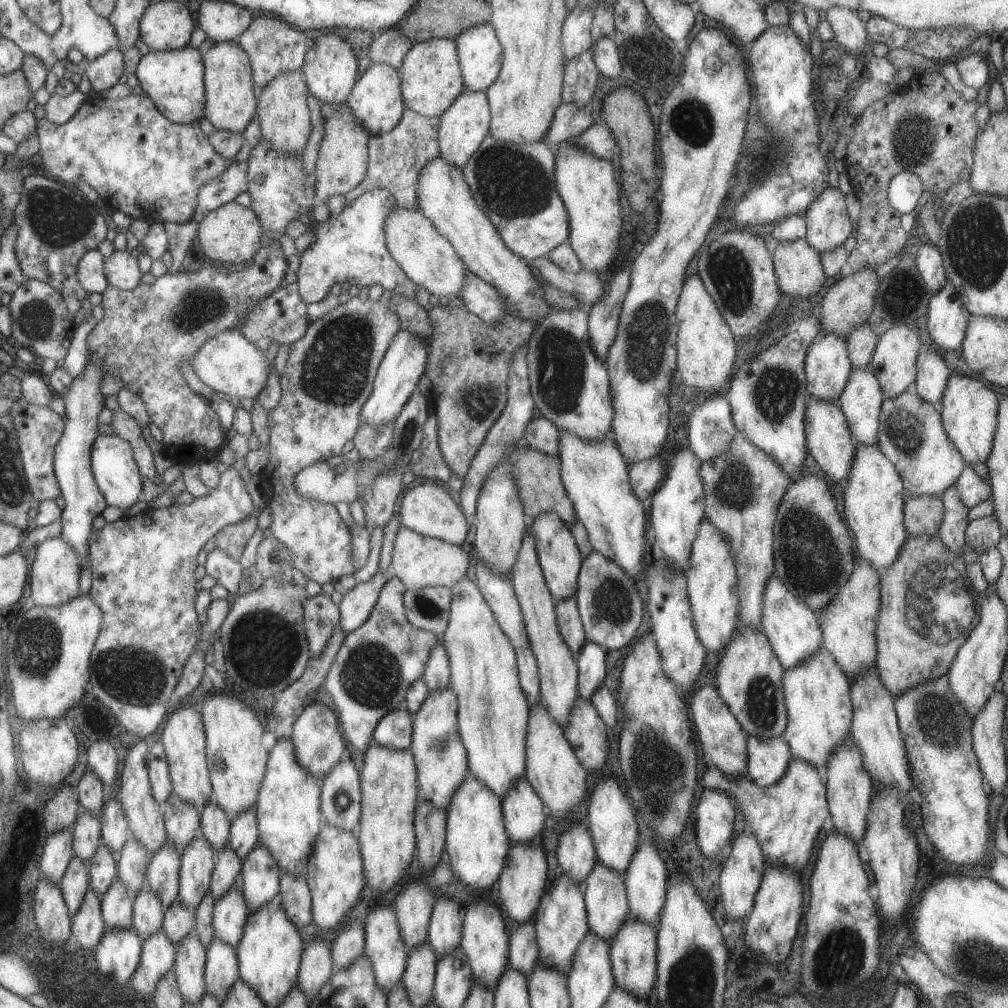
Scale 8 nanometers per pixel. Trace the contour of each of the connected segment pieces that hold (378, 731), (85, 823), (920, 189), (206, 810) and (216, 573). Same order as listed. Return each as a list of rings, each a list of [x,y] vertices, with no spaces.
[[[407,709],[394,710],[384,716],[375,727],[373,742],[382,748],[411,750],[413,715]]]
[[[82,809],[76,818],[76,822],[74,822],[72,827],[73,850],[75,855],[86,863],[94,856],[98,846],[102,846],[100,828],[101,820],[97,815],[90,814],[88,810]]]
[[[902,172],[890,182],[888,199],[893,208],[900,215],[905,213],[916,214],[919,210],[918,202],[924,192],[924,184],[918,174]]]
[[[211,801],[206,802],[206,806],[201,808],[200,812],[202,816],[200,831],[215,852],[230,845],[231,822],[226,814]]]
[[[215,548],[208,553],[206,573],[215,578],[221,586],[230,592],[232,597],[237,596],[239,584],[242,580],[243,569],[239,560]]]

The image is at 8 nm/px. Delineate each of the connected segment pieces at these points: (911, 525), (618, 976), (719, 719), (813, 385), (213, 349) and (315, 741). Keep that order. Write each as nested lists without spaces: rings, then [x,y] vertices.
[[[906,495],[904,508],[904,524],[912,536],[938,536],[940,526],[944,520],[944,502],[939,496],[914,496]]]
[[[629,916],[626,918],[625,925],[618,930],[617,935],[609,944],[615,985],[644,1000],[648,1000],[655,986],[658,955],[657,928],[656,925],[650,925],[636,917]]]
[[[714,684],[702,686],[700,690],[696,690],[692,694],[689,707],[691,708],[690,718],[694,719],[694,724],[696,724],[708,764],[718,768],[724,776],[734,776],[734,778],[746,776],[748,774],[748,736],[724,700],[720,698]]]
[[[821,331],[806,352],[805,374],[809,395],[818,400],[838,401],[852,370],[847,340]]]
[[[239,328],[226,330],[202,344],[198,354],[194,354],[192,366],[196,376],[212,388],[220,396],[228,395],[231,399],[240,398],[257,400],[262,388],[266,388],[266,380],[270,370],[274,368],[280,344],[270,344],[266,350],[254,346]]]
[[[317,701],[306,706],[298,714],[298,720],[294,722],[294,734],[292,734],[291,742],[294,744],[298,764],[321,782],[334,768],[334,764],[340,762],[342,753],[347,748],[343,732],[340,731],[339,720],[336,720],[336,714],[328,706]]]

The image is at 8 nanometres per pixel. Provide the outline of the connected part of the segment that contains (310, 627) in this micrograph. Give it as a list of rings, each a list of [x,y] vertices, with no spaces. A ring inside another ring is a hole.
[[[323,592],[306,598],[303,603],[303,626],[309,644],[310,660],[320,656],[326,648],[332,632],[340,621],[339,606]]]

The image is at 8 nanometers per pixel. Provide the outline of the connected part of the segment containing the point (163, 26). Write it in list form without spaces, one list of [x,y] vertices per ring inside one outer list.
[[[157,1],[140,20],[140,41],[144,50],[168,51],[189,46],[196,28],[186,2]]]

